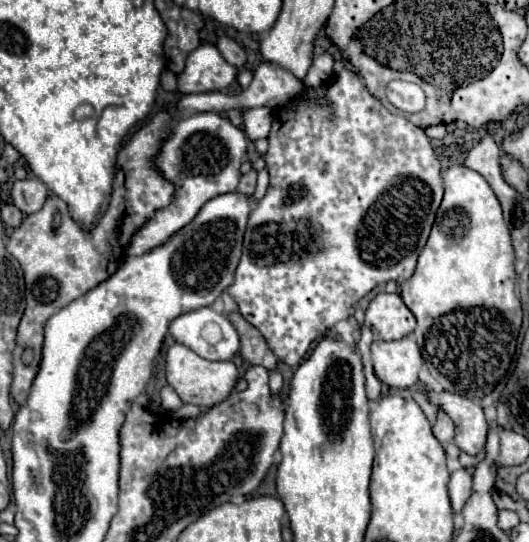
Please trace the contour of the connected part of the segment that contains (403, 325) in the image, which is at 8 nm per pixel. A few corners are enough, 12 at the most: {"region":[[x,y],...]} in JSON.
{"region":[[378,293],[364,325],[380,339],[410,335],[416,319],[398,293]]}

